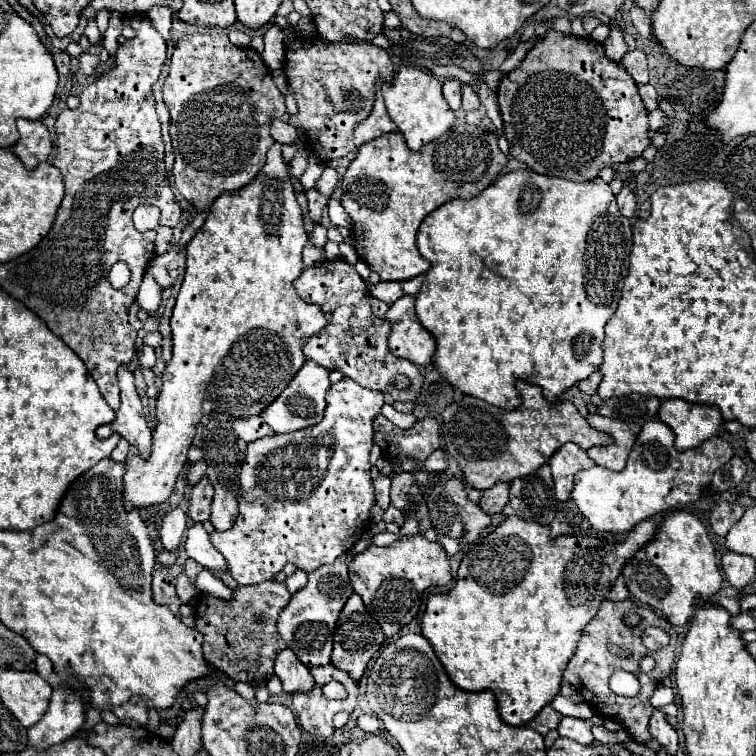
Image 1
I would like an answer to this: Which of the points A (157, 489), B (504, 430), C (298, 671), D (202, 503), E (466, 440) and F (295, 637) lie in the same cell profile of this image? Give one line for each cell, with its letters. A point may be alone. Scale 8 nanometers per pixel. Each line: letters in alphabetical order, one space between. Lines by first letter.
A
B E
C
D
F

